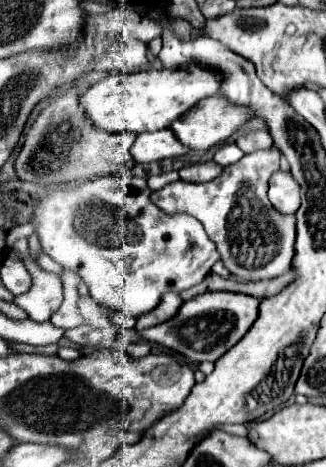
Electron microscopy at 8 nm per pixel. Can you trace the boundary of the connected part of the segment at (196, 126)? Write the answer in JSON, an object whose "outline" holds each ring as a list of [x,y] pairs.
{"outline":[[[215,94],[215,96],[209,96],[201,102],[197,102],[197,106],[193,106],[189,112],[185,112],[181,118],[177,118],[177,122],[173,122],[171,130],[175,132],[175,136],[181,142],[185,142],[187,148],[209,150],[209,148],[229,140],[229,136],[235,130],[239,130],[243,124],[247,124],[251,118],[253,118],[253,110],[249,110],[249,106],[233,104],[223,94]]]}

